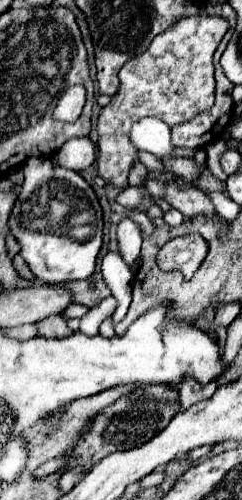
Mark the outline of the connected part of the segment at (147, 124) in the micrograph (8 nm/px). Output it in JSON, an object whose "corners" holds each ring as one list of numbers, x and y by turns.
{"corners":[[145,117,137,121,131,129,131,141,141,151,149,151,159,159,175,159,175,145,171,143,171,127,155,117]]}

